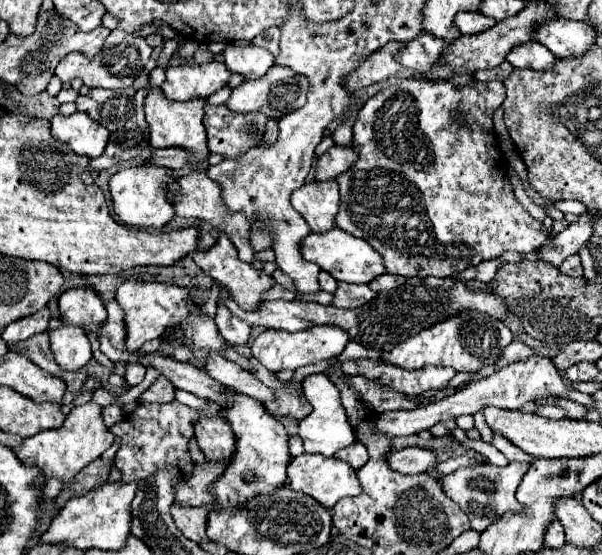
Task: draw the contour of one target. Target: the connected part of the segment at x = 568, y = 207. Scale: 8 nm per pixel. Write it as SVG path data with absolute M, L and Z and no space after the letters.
M560 201L560 203L556 203L554 207L556 207L558 211L562 211L562 213L574 213L574 215L582 215L582 213L586 211L586 207L580 205L578 201Z

